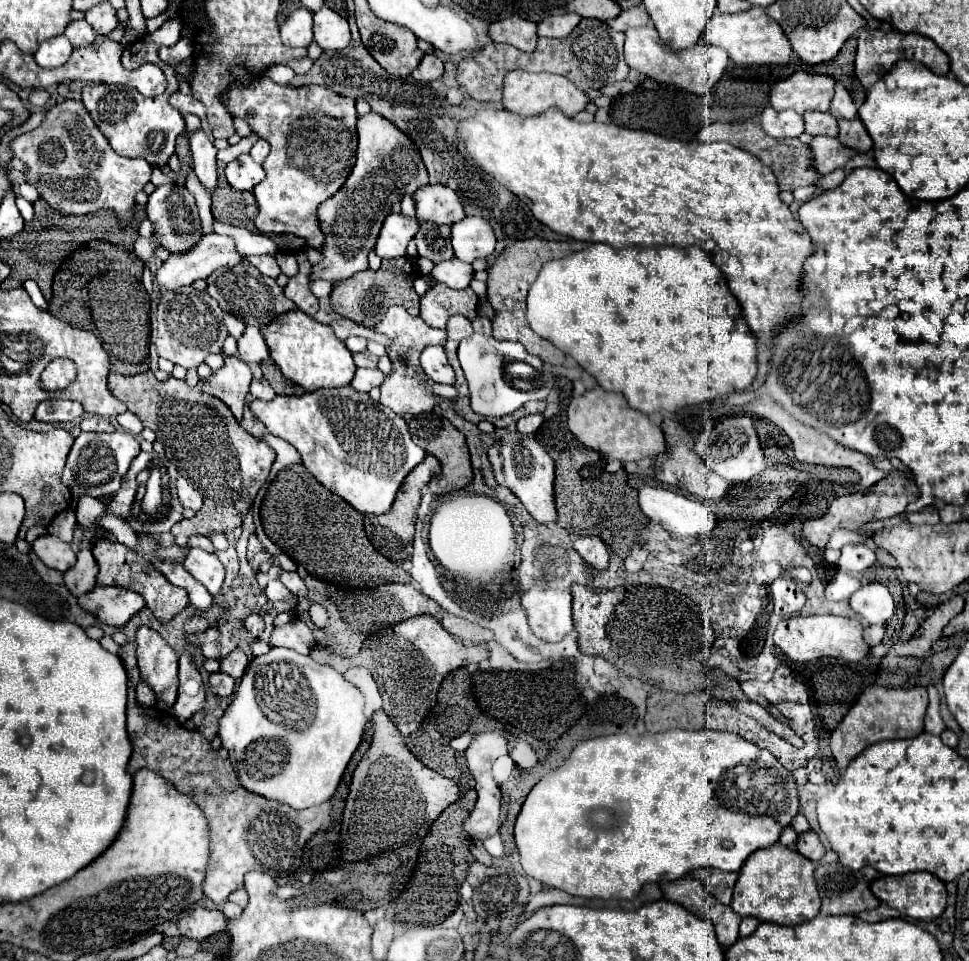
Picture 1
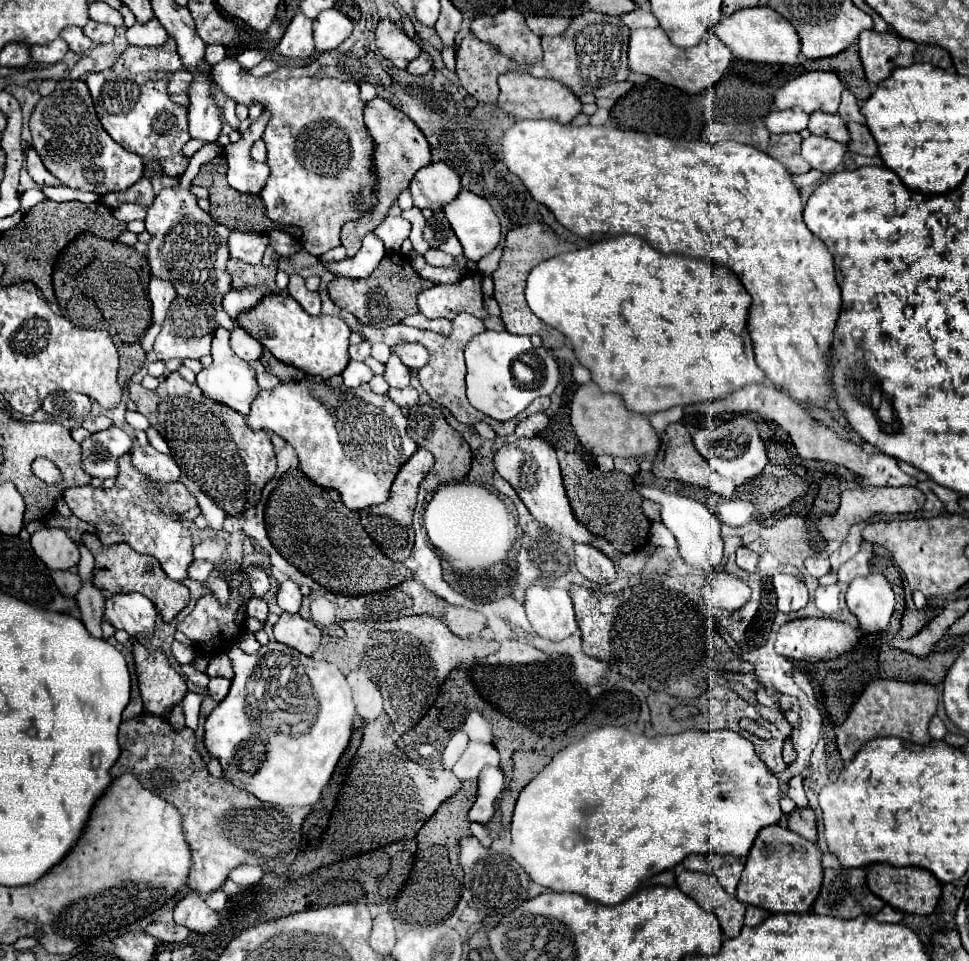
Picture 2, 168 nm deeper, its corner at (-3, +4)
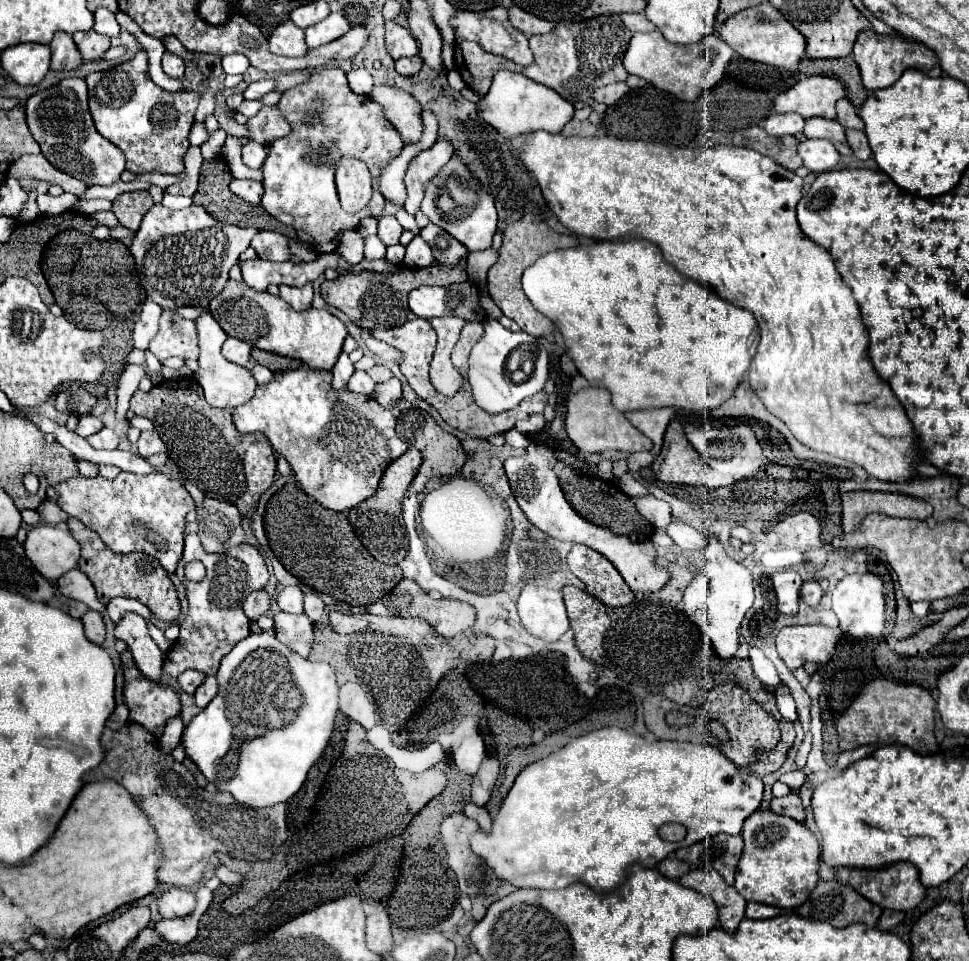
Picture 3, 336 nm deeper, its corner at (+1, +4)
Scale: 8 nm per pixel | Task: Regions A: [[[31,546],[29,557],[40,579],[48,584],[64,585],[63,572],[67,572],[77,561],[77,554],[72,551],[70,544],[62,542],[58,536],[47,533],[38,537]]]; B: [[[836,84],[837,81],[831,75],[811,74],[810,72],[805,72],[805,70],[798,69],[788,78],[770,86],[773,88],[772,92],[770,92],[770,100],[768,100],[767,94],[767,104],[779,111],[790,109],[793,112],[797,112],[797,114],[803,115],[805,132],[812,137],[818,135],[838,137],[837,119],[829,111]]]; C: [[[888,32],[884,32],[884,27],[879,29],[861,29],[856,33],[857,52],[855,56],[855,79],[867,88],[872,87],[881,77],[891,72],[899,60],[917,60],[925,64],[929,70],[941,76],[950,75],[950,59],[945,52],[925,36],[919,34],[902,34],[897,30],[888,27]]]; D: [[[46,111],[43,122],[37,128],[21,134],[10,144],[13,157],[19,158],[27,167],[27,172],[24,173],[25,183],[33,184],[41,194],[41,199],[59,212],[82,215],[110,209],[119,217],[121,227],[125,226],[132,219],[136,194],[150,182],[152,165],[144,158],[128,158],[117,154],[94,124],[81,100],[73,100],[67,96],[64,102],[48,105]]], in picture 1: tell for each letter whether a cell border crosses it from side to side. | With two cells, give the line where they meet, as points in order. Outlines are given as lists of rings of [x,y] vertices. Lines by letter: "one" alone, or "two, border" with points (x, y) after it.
A: two, border (30, 551), (48, 567), (62, 572)
B: two, border (828, 111), (807, 110), (803, 115)
C: one
D: one

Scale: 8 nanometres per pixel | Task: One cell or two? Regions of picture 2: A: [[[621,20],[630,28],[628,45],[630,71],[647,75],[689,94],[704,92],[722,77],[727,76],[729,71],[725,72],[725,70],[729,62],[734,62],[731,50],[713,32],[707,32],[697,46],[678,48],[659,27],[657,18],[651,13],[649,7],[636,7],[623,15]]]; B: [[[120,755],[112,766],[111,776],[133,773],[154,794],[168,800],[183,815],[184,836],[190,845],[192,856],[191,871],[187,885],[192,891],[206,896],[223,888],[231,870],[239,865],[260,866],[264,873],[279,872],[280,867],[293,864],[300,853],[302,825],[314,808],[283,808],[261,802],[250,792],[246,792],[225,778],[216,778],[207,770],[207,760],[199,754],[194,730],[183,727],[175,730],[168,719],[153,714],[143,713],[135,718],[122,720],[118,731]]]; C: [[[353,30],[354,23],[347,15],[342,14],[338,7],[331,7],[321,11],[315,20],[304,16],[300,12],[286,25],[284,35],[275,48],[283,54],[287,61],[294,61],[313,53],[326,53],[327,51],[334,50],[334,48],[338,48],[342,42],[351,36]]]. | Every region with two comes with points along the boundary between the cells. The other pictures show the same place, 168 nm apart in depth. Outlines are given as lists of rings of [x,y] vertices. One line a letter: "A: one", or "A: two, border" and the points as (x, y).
A: two, border (658, 27), (644, 26), (630, 31)
B: one
C: two, border (313, 20), (312, 37), (316, 52)

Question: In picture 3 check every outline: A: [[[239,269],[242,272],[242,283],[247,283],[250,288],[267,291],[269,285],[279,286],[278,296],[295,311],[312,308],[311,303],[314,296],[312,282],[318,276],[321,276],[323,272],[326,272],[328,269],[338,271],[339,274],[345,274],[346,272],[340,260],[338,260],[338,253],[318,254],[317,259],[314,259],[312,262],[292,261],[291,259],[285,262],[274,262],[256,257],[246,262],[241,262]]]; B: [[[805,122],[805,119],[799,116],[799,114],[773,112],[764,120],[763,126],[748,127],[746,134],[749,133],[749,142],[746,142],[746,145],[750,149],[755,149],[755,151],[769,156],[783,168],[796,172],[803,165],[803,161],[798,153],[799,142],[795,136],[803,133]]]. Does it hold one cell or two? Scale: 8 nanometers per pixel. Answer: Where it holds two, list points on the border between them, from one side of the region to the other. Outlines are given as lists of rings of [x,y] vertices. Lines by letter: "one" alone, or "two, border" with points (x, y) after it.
A: two, border (311, 283), (306, 282), (299, 286), (285, 284), (279, 286)
B: two, border (763, 126), (773, 136), (789, 134), (794, 137)

